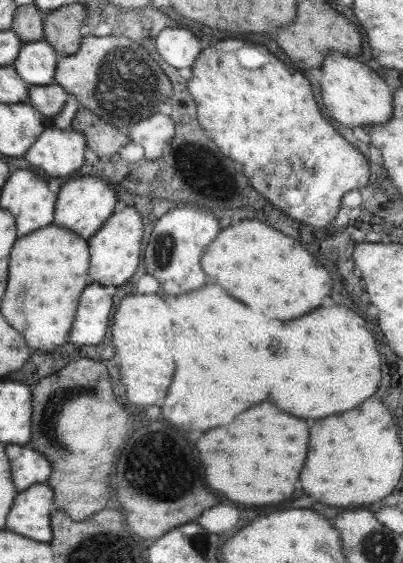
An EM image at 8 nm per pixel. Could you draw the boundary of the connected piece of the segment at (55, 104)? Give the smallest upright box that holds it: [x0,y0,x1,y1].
[26,83,68,119]

